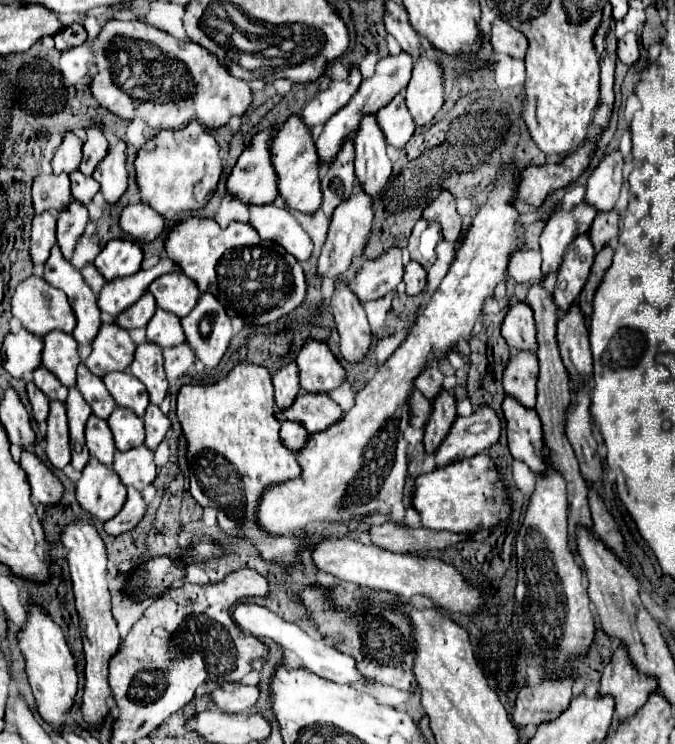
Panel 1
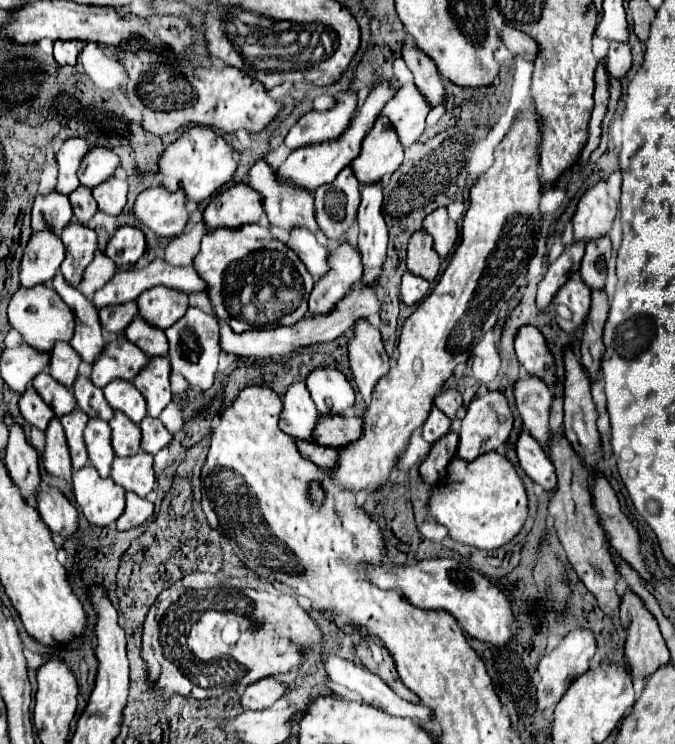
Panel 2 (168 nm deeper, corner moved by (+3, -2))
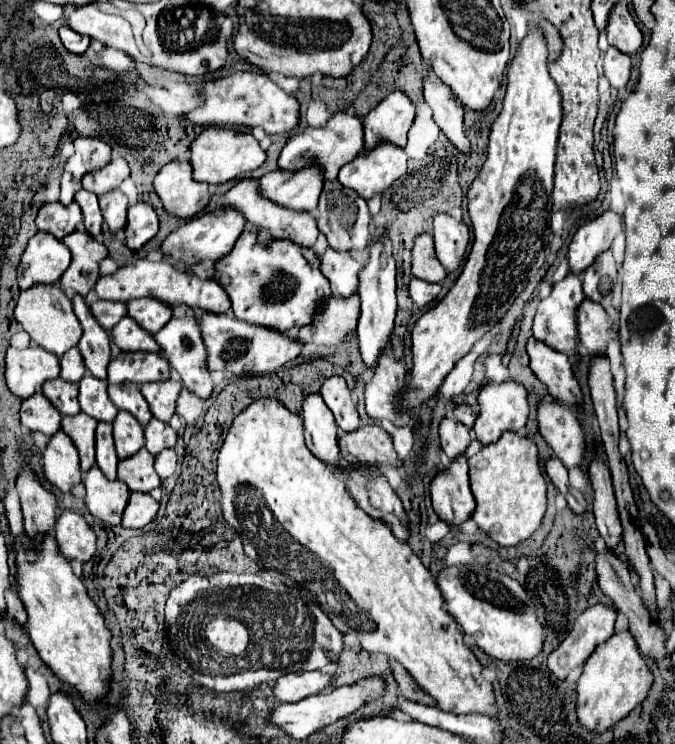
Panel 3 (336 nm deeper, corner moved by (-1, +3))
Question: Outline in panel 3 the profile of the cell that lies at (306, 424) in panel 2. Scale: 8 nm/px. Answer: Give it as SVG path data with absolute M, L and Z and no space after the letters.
M309 393L301 405L303 415L303 431L305 443L327 465L339 463L339 447L337 447L337 423L333 421L333 413L327 409L319 393Z

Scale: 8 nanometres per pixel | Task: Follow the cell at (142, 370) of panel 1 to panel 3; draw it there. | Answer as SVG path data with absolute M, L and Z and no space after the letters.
M169 377L169 381L141 385L141 393L151 407L151 413L165 423L169 423L171 415L175 413L175 399L177 399L179 391L181 391L181 383L171 377Z

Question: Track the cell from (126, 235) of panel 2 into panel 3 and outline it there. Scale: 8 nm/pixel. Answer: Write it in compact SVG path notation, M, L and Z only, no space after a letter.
M137 203L129 207L127 225L125 225L125 241L131 251L141 249L149 239L153 239L157 235L157 229L159 229L159 221L151 205Z

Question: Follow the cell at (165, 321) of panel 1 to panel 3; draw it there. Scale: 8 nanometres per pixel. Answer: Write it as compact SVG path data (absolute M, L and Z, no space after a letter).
M123 317L117 327L113 327L113 341L121 351L161 351L151 333L145 333L131 317Z

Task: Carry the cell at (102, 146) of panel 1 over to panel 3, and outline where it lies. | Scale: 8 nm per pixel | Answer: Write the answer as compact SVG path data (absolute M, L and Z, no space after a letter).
M117 157L117 159L111 159L109 165L105 165L105 169L85 173L81 183L83 183L83 189L89 189L91 193L103 195L103 193L117 189L127 175L129 175L127 161L123 157Z

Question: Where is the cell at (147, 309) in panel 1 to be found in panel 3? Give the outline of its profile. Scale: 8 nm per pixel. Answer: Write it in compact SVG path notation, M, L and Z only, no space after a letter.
M95 301L91 305L93 315L97 317L97 321L103 325L103 329L113 329L127 313L125 313L125 305L121 305L121 301Z

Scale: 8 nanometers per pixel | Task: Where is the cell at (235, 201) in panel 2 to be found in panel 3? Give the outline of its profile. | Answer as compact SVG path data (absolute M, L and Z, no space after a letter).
M215 207L213 211L207 211L205 215L197 217L195 221L187 221L183 227L179 227L175 233L171 233L163 241L161 247L165 253L171 253L171 255L183 259L187 265L193 261L193 257L217 261L233 249L233 245L243 229L245 229L245 217L241 217L241 213L237 213L237 209Z

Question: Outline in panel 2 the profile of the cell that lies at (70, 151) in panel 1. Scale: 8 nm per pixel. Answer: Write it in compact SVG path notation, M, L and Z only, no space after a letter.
M69 138L61 150L57 152L57 164L59 164L59 180L57 180L57 192L59 194L71 194L77 188L77 170L83 160L83 156L91 150L91 144L81 138Z

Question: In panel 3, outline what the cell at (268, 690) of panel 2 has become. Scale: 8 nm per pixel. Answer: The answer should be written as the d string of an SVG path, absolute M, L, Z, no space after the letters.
M293 671L273 683L273 695L277 701L295 703L309 695L321 693L329 681L331 677L323 675L321 671Z

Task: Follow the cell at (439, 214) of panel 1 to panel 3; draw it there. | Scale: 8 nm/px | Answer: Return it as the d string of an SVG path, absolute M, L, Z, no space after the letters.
M439 213L433 219L433 239L443 267L447 271L455 271L467 253L469 227L447 213Z

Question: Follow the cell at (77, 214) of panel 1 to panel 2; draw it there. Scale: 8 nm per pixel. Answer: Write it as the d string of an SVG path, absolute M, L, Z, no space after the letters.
M71 222L63 232L61 232L61 240L65 246L65 260L61 264L61 274L63 278L71 284L71 286L79 286L85 268L89 266L89 262L95 256L97 250L97 234L87 228L81 226L79 222Z

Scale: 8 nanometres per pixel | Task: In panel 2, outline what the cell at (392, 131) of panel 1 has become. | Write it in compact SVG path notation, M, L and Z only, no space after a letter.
M377 118L361 142L359 156L349 168L361 186L371 186L381 182L387 174L393 174L401 162L403 146L397 142L397 134L391 130L387 118Z

